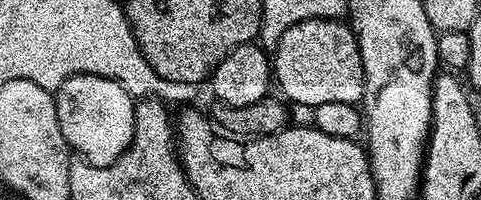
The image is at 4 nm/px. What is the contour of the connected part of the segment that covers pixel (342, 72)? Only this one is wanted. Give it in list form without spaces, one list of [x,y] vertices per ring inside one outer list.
[[[309,18],[303,22],[292,24],[288,28],[288,32],[284,32],[284,36],[278,41],[277,50],[273,51],[272,74],[276,79],[277,89],[279,86],[283,90],[281,93],[291,103],[293,103],[292,101],[299,102],[300,105],[307,106],[307,108],[329,104],[329,102],[358,104],[363,101],[366,93],[364,64],[360,56],[358,41],[354,38],[354,31],[345,21],[333,18]]]

